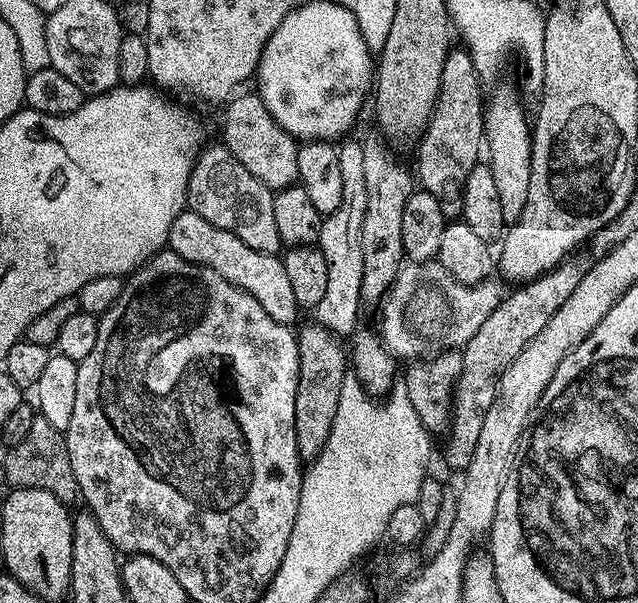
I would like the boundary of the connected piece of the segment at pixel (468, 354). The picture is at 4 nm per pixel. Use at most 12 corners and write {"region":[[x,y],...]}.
{"region":[[578,255],[501,300],[461,352],[445,460],[463,470],[503,370],[583,282]]}

